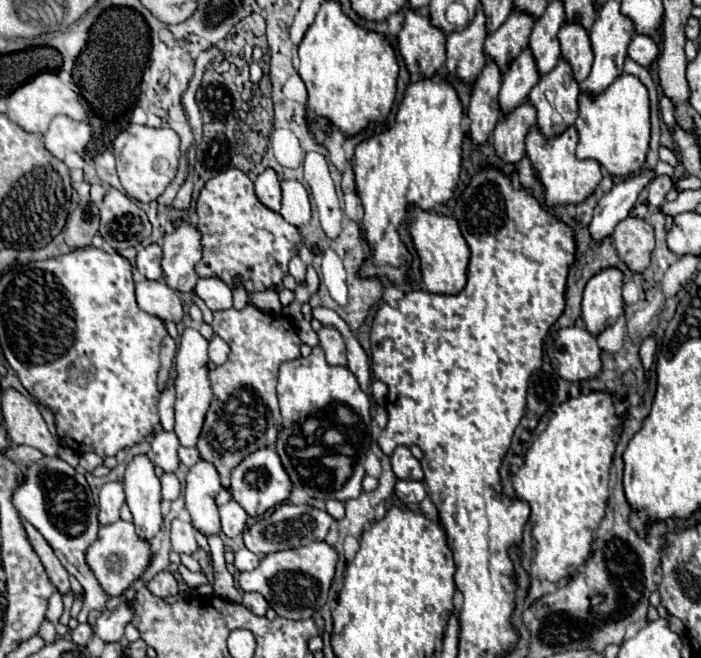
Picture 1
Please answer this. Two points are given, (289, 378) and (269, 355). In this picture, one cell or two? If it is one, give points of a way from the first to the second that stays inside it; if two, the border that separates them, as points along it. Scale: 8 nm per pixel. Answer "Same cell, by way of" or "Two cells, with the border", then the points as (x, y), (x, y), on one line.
Two cells, with the border (275, 447), (278, 432), (283, 422), (279, 400), (277, 399), (279, 367), (284, 362), (295, 360), (301, 355)

